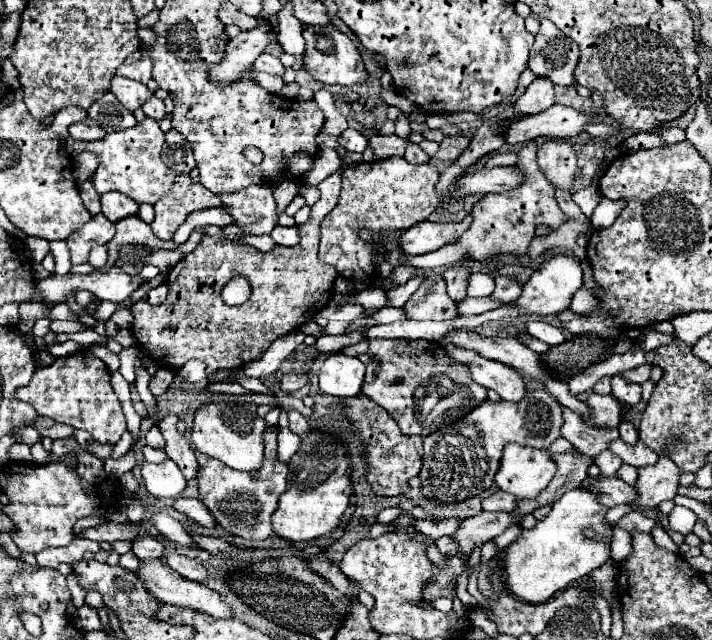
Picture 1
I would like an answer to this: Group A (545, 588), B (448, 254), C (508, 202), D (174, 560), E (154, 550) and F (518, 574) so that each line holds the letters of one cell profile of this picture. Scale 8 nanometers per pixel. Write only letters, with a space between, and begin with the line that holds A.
A F
B C
D
E

